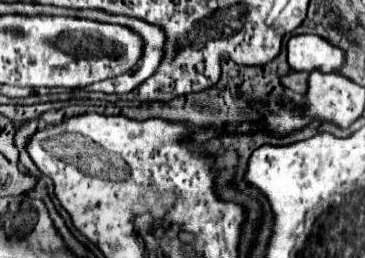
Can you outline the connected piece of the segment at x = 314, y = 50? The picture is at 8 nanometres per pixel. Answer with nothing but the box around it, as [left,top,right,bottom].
[287,34,343,72]

